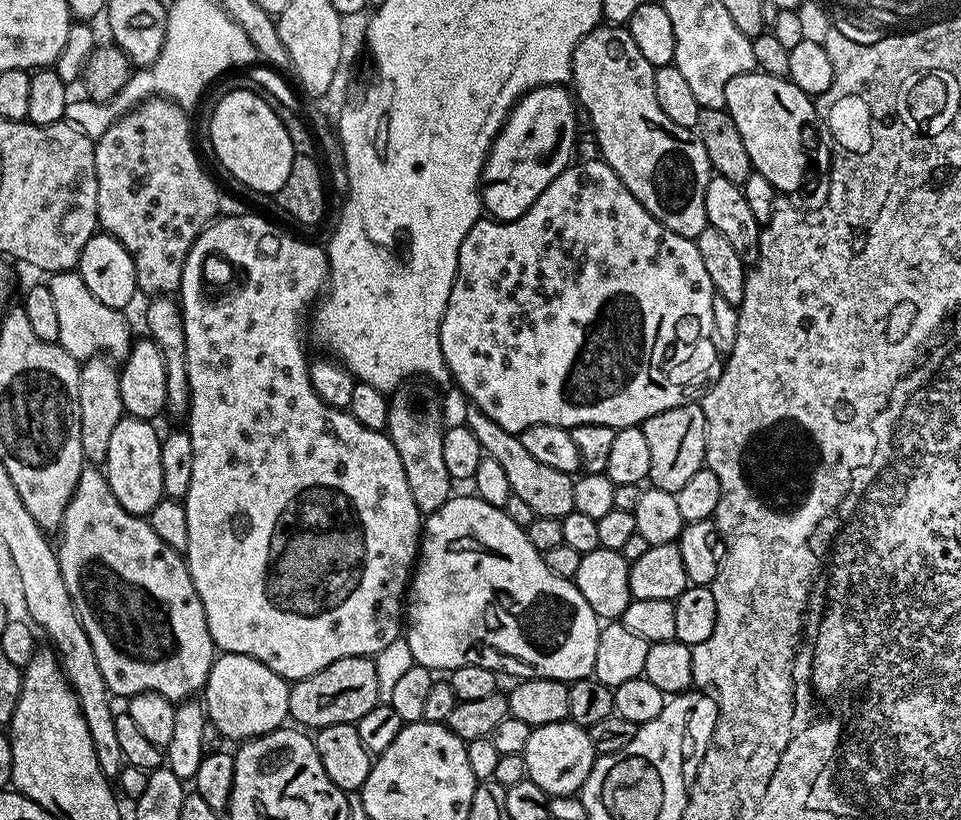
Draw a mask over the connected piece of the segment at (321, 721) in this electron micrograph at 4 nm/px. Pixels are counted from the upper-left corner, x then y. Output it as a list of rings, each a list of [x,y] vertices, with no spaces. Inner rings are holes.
[[[351,656],[338,658],[338,662],[330,662],[326,670],[318,670],[318,674],[310,678],[295,681],[288,690],[288,714],[297,725],[308,730],[339,724],[356,725],[381,700],[375,659],[370,656]]]

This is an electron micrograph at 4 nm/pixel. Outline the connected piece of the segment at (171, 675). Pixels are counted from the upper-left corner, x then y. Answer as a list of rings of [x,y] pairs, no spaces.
[[[86,466],[80,472],[74,494],[64,511],[58,535],[60,535],[60,544],[58,540],[55,550],[58,566],[62,570],[62,582],[66,582],[66,590],[70,590],[70,598],[74,602],[74,610],[78,610],[82,630],[86,630],[86,638],[90,638],[90,646],[94,646],[94,658],[98,658],[98,670],[102,670],[102,678],[106,682],[109,693],[116,698],[119,696],[131,698],[143,692],[157,692],[162,694],[162,698],[173,702],[183,702],[195,697],[208,680],[218,649],[216,643],[210,638],[210,626],[206,626],[206,610],[202,606],[202,598],[198,598],[198,590],[194,590],[187,559],[170,546],[166,546],[166,542],[162,542],[162,538],[154,534],[145,517],[130,514],[116,501],[108,485],[107,475],[96,466]]]

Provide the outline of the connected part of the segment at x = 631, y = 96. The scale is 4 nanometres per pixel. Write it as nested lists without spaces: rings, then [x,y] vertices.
[[[604,22],[578,42],[570,84],[579,107],[588,111],[604,163],[612,167],[626,190],[666,230],[695,240],[708,227],[706,186],[714,173],[699,135],[693,129],[677,126],[662,114],[662,106],[658,106],[654,94],[655,73],[652,64],[642,58],[627,27]]]

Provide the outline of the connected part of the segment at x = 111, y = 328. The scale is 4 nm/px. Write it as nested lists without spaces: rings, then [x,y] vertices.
[[[79,271],[57,272],[47,281],[47,286],[54,298],[54,310],[58,313],[58,343],[77,362],[101,354],[123,358],[131,352],[134,335],[128,329],[125,313],[110,306],[102,306],[102,302],[90,294],[86,282],[82,282]]]

